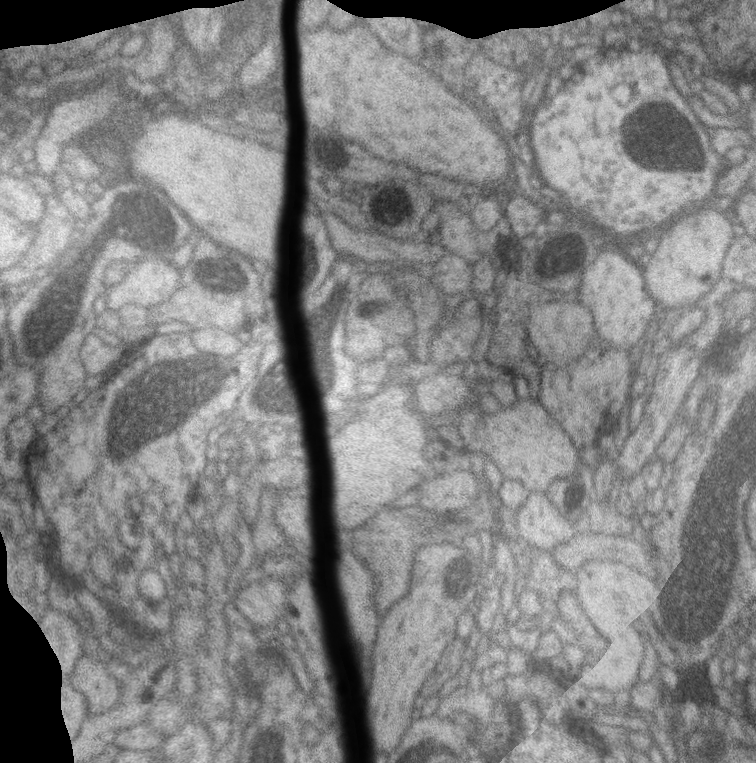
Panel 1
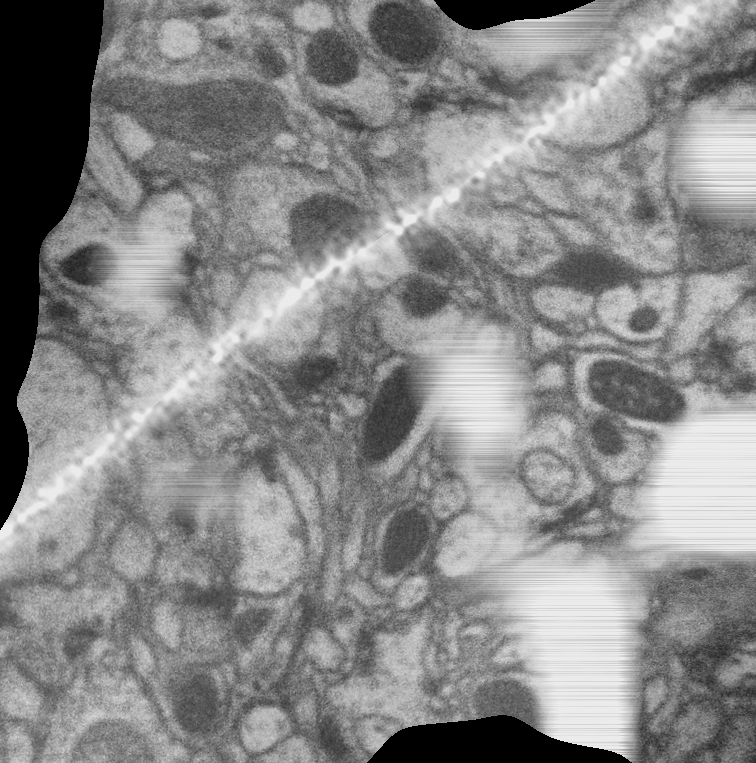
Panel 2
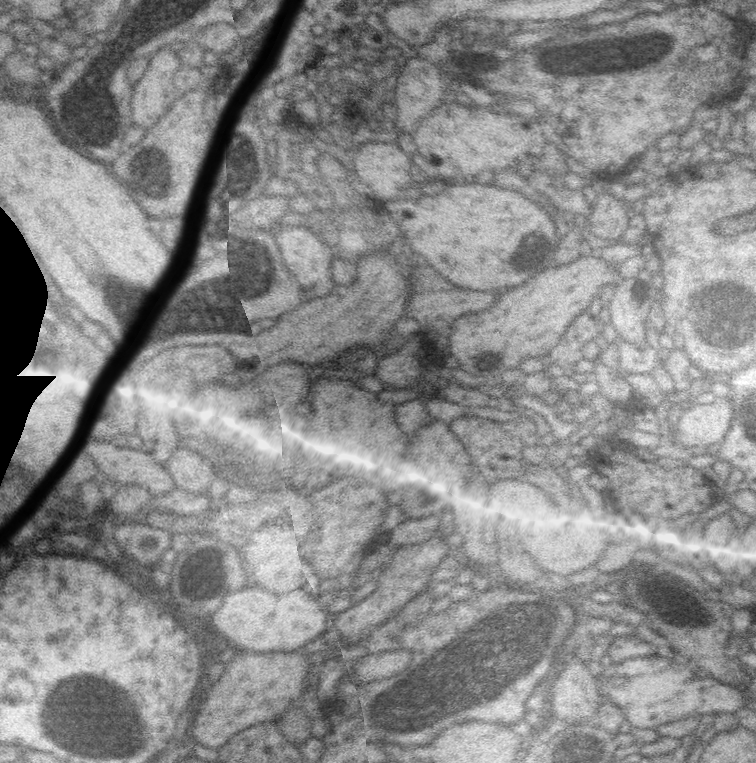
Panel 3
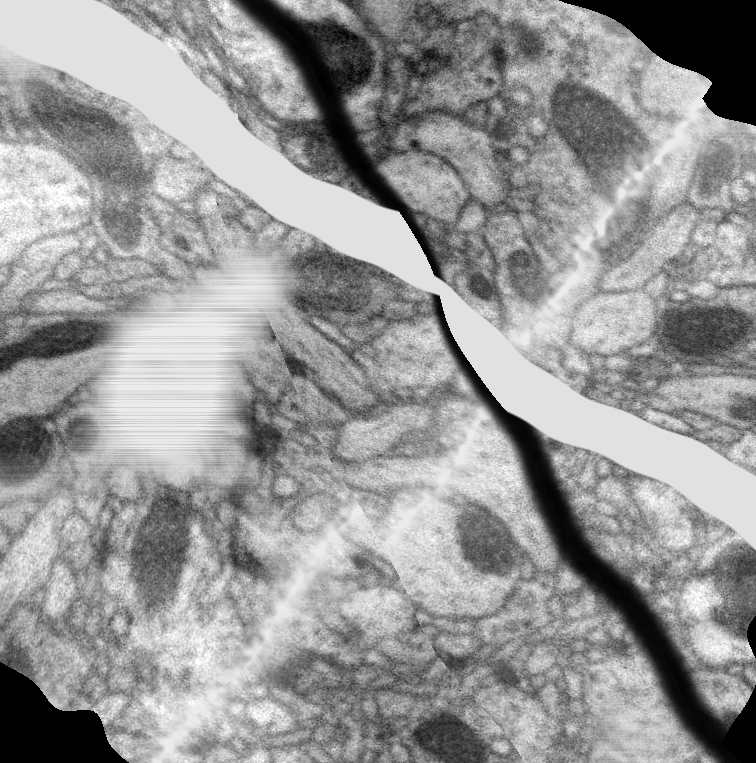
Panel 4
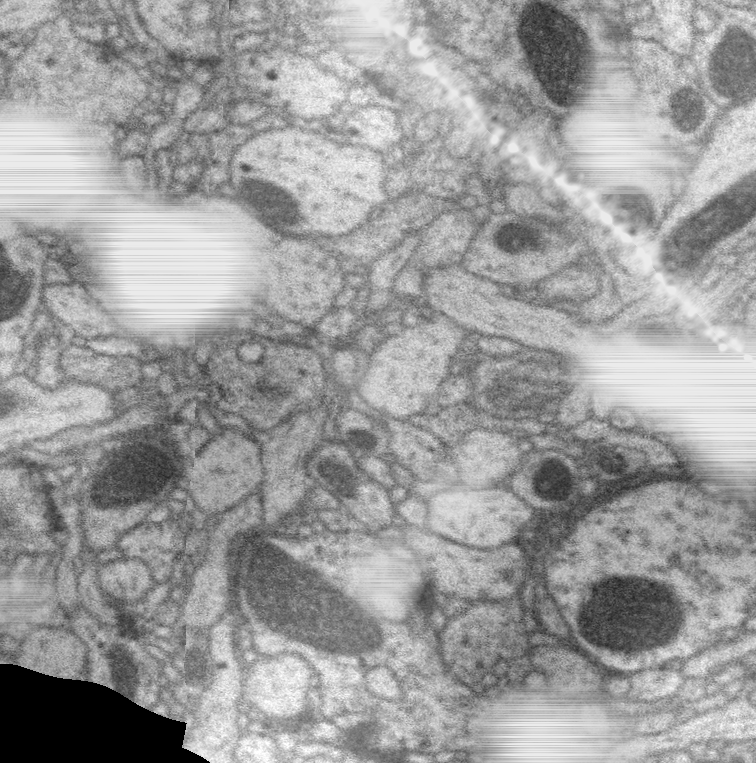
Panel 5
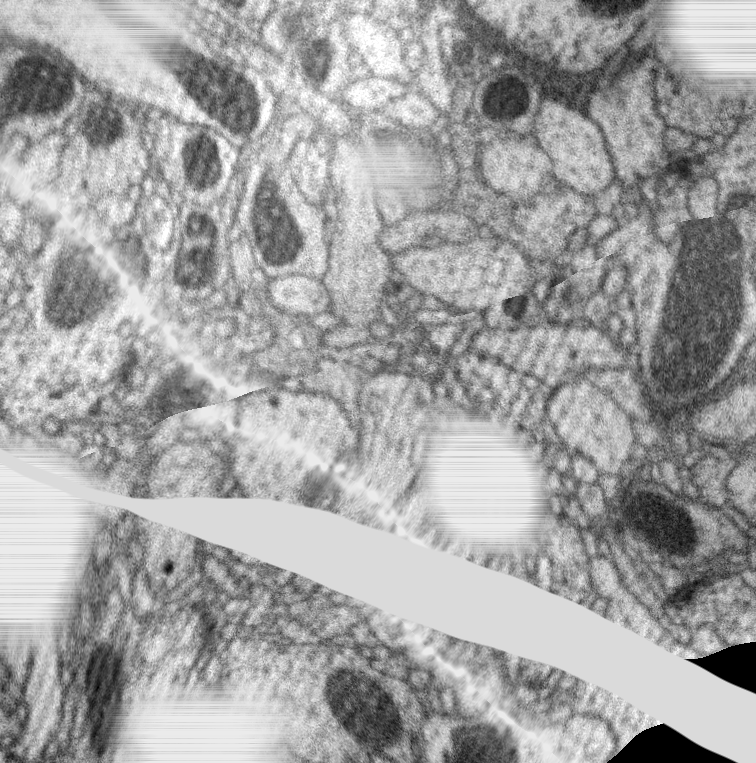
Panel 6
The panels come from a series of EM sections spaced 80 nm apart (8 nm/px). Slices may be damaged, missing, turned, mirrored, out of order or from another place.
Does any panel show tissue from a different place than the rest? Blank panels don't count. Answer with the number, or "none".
2

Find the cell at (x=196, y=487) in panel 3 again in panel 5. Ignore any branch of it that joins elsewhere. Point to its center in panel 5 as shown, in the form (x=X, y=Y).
(x=575, y=407)

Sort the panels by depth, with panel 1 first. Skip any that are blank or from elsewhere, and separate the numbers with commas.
1, 3, 6, 5, 4

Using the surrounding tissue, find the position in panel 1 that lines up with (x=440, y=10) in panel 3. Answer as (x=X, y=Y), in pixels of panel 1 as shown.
(x=186, y=662)

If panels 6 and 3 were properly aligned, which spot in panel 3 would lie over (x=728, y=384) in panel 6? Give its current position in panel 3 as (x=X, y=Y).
(x=541, y=675)

